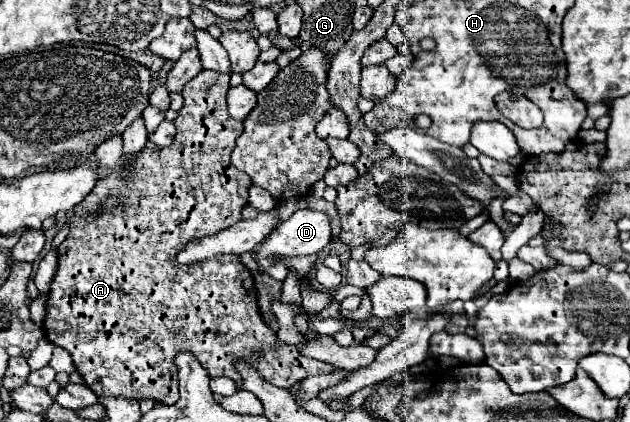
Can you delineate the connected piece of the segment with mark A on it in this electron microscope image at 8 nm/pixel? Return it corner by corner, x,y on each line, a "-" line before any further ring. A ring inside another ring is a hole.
202,69
192,81
186,83
184,91
182,91
182,97
184,97
184,107
178,111
178,119
176,119
176,139
172,145
168,147
144,147
136,159
134,159
134,167
136,167
136,177
122,183
120,181
120,173
118,171
112,171
110,175
98,179
98,183
94,185
94,189
90,191
90,195
84,197
84,201
74,207
74,213
68,215
68,225
70,225
70,233
68,237
60,243
58,247
58,269
56,269
56,275
54,275
54,281
50,285
50,295
48,295
48,313
46,313
46,319
44,319
44,329
46,329
46,339
50,343
56,343
60,347
64,347
72,359
74,359
74,367
76,371
80,373
80,377
84,379
84,383
94,391
94,395
98,399
102,397
126,397
126,399
154,399
154,401
160,401
160,403
166,403
166,405
174,405
178,401
178,371
176,371
176,365
172,363
174,355
180,351
180,349
190,349
200,365
208,371
210,377
218,377
218,375
226,375
230,379
234,379
240,387
240,375
236,373
234,369
234,359
236,357
244,357
266,381
270,381
272,385
276,387
292,387
296,381
300,379
306,379
310,375
320,375
320,373
330,373
334,371
336,367
330,365
330,363
322,363
322,361
314,361
310,357
302,357
300,349
296,345
276,345
276,333
262,321
262,315
260,315
260,309
258,309
258,299
256,299
256,287
254,287
254,277
252,273
240,263
240,259
236,255
224,255
224,257
218,257
218,259
210,259
206,265
190,265
190,267
182,267
178,261
174,261
172,257
184,247
184,243
188,243
190,239
196,239
196,237
206,237
206,235
214,235
218,233
220,229
226,229
230,225
234,225
238,219
240,219
240,213
242,209
246,207
248,203
248,187
252,185
250,177
246,177
246,173
234,169
234,165
230,163
230,153
236,145
236,139
242,135
242,129
244,125
240,121
234,121
228,111
226,111
226,95
228,95
228,89
230,89
230,75
224,75
224,73
214,73
214,71
206,71
-
106,193
112,193
120,199
120,205
114,207
112,211
104,213
102,217
96,217
96,219
86,219
86,213
90,213
90,201
102,201
106,197
-
252,349
260,349
262,351
262,357
258,361
252,361
250,355
252,355

